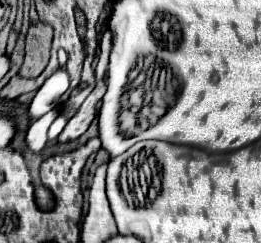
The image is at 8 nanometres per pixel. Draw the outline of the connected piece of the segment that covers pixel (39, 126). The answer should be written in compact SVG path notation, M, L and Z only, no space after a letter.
M51 111L51 113L47 113L47 115L43 115L43 117L39 117L37 121L31 123L31 127L27 131L27 145L29 145L29 149L41 151L45 147L45 143L47 143L47 129L49 129L49 125L53 123L53 119L57 115L59 115L57 111Z

